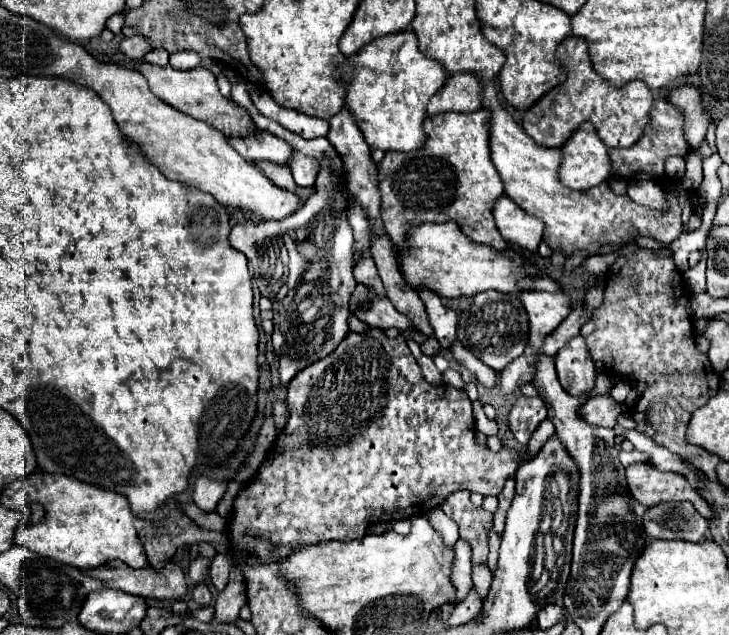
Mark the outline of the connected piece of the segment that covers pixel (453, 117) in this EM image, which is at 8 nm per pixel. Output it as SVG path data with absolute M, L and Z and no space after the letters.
M476 110L470 114L454 114L454 112L436 114L424 120L426 144L420 150L406 154L404 152L384 154L384 162L378 164L378 190L382 194L382 222L392 242L396 244L402 242L406 228L410 228L412 224L454 220L470 240L484 242L486 246L492 246L496 250L506 248L506 242L502 240L492 216L492 206L496 198L502 196L502 180L490 160L488 130L490 130L488 110Z

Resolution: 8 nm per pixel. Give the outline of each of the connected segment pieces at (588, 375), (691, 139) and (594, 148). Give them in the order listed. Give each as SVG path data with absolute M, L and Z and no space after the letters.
M582 336L572 338L562 350L558 350L554 360L560 384L566 392L572 396L582 396L594 390L596 366Z
M680 84L666 94L666 100L680 110L684 118L684 138L690 150L696 150L706 138L706 130L712 122L708 108L702 102L702 92L698 86Z
M590 122L580 124L560 150L562 166L558 168L558 176L564 186L582 192L598 186L610 176L608 148L600 142Z

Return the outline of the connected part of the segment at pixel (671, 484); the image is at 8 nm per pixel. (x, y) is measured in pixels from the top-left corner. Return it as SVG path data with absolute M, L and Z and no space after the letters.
M632 464L626 468L626 478L632 496L646 508L662 502L692 502L706 520L712 516L706 500L680 474L662 472L648 464Z

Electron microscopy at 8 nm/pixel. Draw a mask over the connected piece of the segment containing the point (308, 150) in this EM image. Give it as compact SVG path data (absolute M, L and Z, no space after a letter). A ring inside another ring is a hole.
M244 81L232 85L231 96L236 103L247 110L256 122L256 126L260 126L262 130L270 130L278 138L284 138L294 150L316 158L322 166L316 180L316 192L292 216L280 222L258 222L246 226L238 224L230 232L230 244L236 250L240 250L252 264L254 278L262 296L274 302L272 344L274 344L274 352L280 358L280 382L288 384L300 370L330 356L330 352L336 350L342 338L346 338L346 332L350 332L348 318L354 314L350 310L350 296L354 292L356 280L352 276L354 236L346 218L348 190L344 184L344 168L338 152L330 146L326 138L304 140L298 134L282 128L278 122L264 118L251 101ZM284 244L306 246L306 250L310 250L306 252L308 254L306 258L310 258L308 270L296 282L288 280L290 256L284 254L286 248Z

